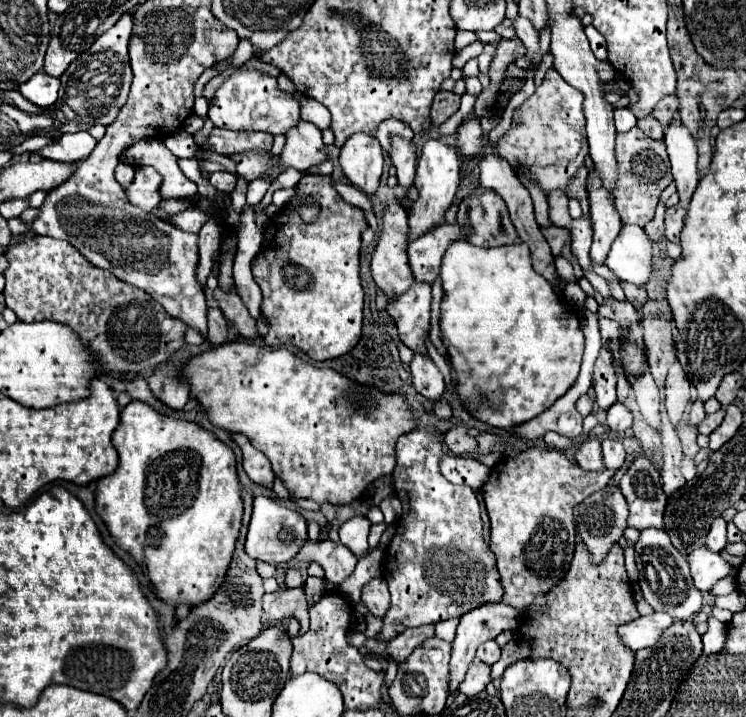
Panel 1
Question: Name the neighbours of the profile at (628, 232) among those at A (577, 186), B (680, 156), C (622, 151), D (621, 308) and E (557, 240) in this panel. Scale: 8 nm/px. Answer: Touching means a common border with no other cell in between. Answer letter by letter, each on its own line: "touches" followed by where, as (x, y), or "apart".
A: apart
B: apart
C: touches (633, 223)
D: apart
E: apart

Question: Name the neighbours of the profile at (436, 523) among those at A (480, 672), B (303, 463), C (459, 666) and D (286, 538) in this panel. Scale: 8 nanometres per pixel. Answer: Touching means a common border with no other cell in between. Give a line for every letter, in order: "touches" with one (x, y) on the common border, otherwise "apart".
A: apart
B: touches (395, 447)
C: touches (479, 605)
D: apart

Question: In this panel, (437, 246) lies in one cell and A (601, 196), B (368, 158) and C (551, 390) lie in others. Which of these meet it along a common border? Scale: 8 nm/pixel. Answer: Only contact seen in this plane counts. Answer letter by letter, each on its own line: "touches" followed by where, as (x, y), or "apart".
A: apart
B: apart
C: touches (444, 254)

